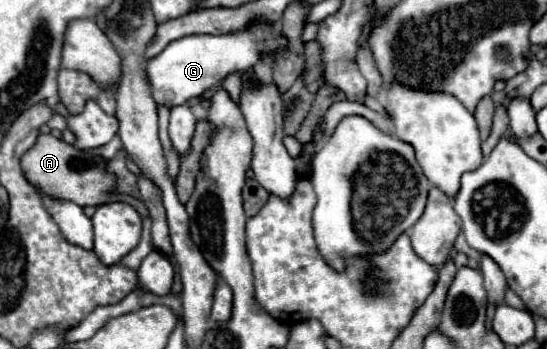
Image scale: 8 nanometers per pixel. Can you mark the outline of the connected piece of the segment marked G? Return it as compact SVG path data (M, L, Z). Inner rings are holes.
M256 23L256 27L248 27L248 31L232 35L194 35L172 41L144 67L152 99L156 101L156 107L166 105L172 109L192 97L200 97L206 89L226 79L228 73L252 69L258 63L260 53L272 55L272 51L276 51L276 43L280 43L280 31L270 23Z

